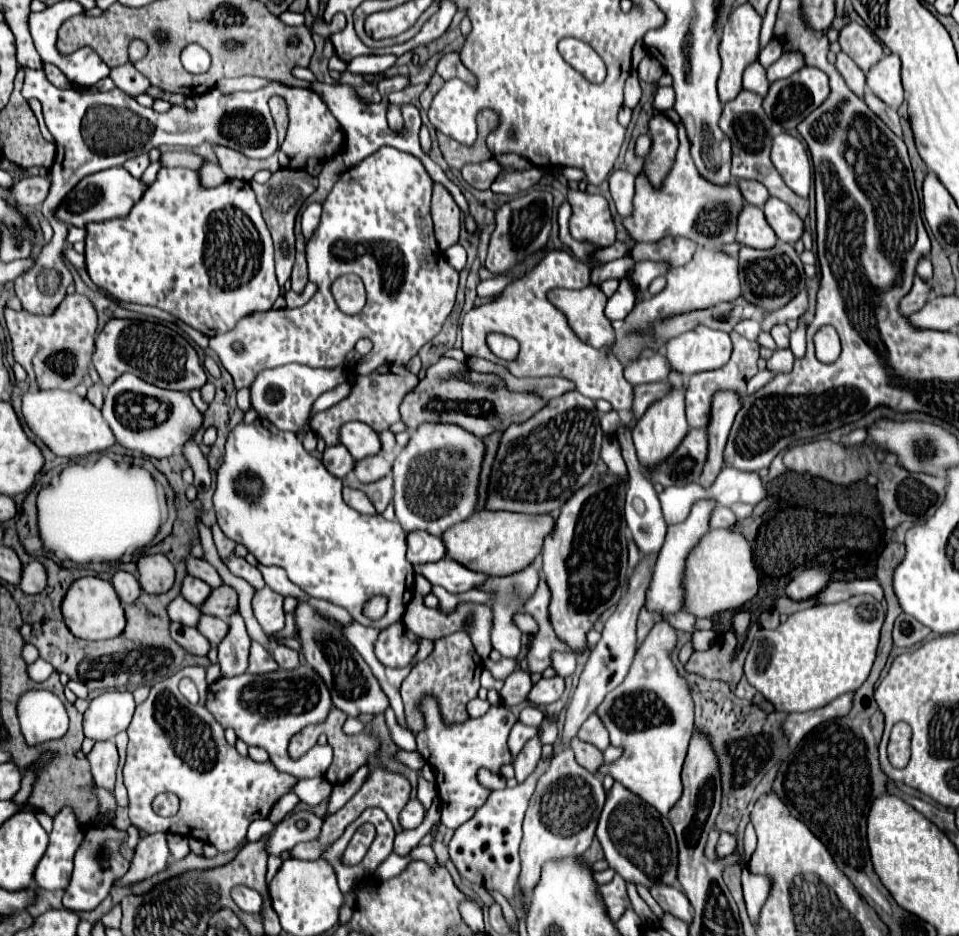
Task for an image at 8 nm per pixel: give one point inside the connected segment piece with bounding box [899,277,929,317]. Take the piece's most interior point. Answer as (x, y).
(915, 299)

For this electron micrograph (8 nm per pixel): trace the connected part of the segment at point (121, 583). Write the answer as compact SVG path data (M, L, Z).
M117 571L111 583L113 583L115 591L119 593L123 605L135 603L139 599L139 595L141 595L141 585L139 585L137 577L131 575L131 573L127 573L127 571Z

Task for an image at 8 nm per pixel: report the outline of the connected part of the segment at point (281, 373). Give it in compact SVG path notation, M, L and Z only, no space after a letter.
M295 363L275 367L275 369L267 369L267 371L261 371L257 375L255 383L251 385L251 405L261 417L269 419L279 429L295 433L305 425L313 401L321 393L333 389L335 385L339 385L343 381L345 381L345 365L335 367L331 371L303 367L303 365L295 365Z

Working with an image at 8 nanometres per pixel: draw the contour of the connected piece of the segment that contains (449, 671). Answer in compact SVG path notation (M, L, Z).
M467 629L437 639L433 653L411 669L411 673L405 677L400 687L401 696L407 696L408 706L412 706L412 728L416 728L416 733L425 728L424 716L419 711L418 705L427 695L436 697L442 719L446 724L465 723L469 719L467 703L477 697L481 671L483 671L483 661L477 655Z

